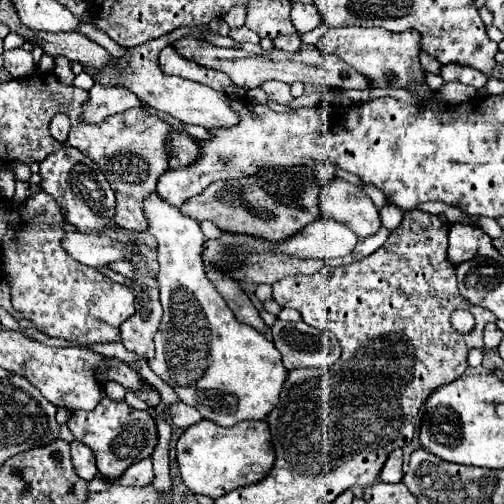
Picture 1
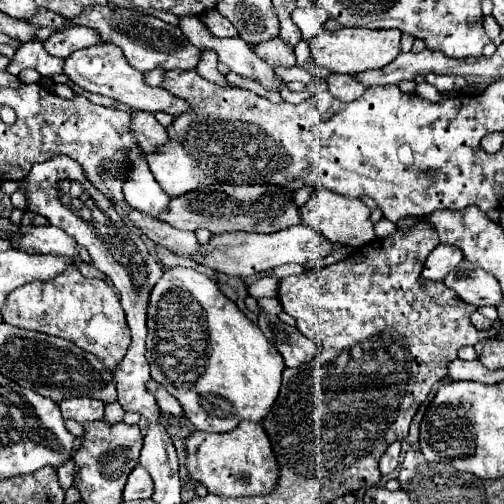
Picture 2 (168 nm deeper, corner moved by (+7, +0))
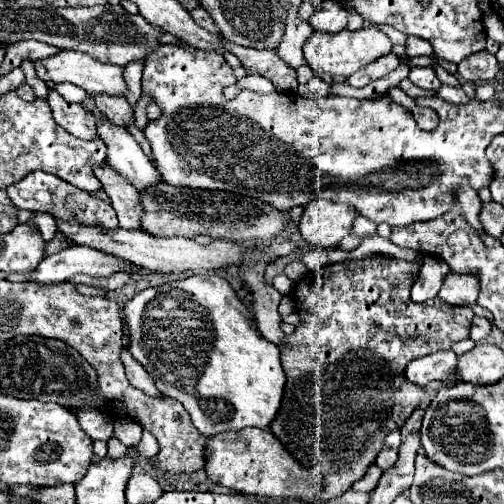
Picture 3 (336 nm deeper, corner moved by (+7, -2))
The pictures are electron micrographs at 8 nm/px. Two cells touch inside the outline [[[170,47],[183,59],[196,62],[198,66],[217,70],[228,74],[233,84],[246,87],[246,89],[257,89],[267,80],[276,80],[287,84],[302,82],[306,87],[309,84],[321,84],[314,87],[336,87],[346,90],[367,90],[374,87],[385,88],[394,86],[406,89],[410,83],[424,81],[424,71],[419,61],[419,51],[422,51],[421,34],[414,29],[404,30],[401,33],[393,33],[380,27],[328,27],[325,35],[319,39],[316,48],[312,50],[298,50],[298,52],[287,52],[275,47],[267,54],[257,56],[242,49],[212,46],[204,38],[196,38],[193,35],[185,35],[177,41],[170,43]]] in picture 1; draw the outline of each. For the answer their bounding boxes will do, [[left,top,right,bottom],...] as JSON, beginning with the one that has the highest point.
[[316,27,424,89],[170,35,373,91]]

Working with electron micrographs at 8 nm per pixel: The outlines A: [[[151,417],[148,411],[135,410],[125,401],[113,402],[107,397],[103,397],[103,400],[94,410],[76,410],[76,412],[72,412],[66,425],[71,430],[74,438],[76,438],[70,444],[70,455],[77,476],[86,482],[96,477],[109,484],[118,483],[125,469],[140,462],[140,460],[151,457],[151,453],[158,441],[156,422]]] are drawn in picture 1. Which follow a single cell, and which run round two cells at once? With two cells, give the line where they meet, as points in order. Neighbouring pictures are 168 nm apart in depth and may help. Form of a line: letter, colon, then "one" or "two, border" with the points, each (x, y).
A: two, border (76, 440), (82, 441), (93, 452), (96, 476)

